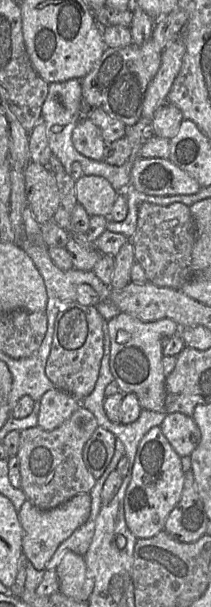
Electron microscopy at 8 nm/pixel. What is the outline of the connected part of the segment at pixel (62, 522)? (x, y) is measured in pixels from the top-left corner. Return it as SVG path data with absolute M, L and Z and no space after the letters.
M89 493L78 494L60 506L50 509L41 510L34 506L30 501L26 500L18 510L18 519L23 529L22 548L27 560L37 569L46 570L46 564L52 558L58 546L69 538L72 533L81 525L83 525L90 515L91 497Z

